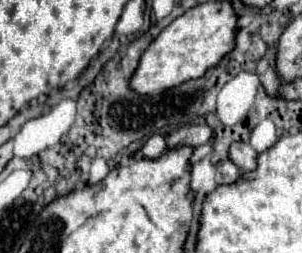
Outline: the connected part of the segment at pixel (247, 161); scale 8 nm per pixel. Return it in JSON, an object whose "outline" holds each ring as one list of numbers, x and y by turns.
{"outline":[[235,142,229,148,231,160,243,170,243,172,253,172,257,168,257,152,253,150,251,144,247,142]]}

